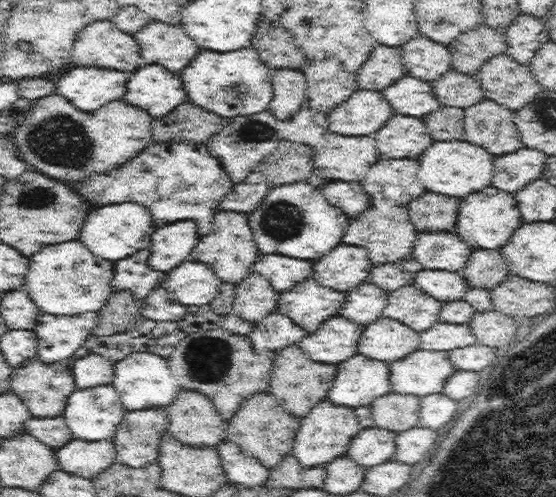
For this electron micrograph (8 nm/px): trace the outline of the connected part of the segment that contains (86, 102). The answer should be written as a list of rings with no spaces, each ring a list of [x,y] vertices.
[[[77,66],[58,79],[56,94],[67,99],[79,111],[94,114],[95,111],[101,110],[109,103],[123,100],[125,93],[127,93],[129,79],[131,79],[131,74],[128,73]]]

